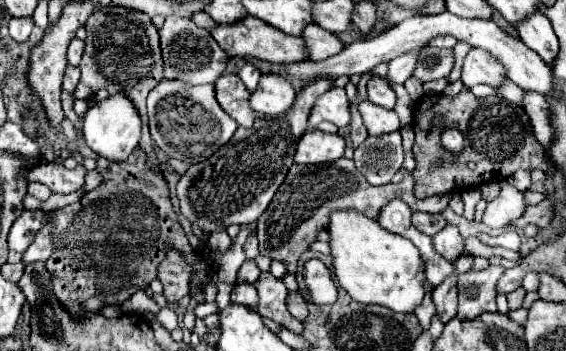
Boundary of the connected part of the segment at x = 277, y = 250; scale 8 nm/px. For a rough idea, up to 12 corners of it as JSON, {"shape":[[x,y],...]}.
{"shape":[[353,160],[293,164],[257,220],[259,252],[297,272],[335,210],[377,220],[401,198],[439,214],[459,190],[371,186]]}

